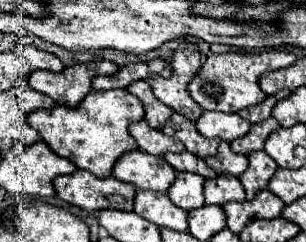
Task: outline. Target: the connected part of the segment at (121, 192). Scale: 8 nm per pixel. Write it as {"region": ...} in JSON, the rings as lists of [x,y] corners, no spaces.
{"region":[[[75,171],[71,175],[59,175],[53,179],[53,189],[59,199],[67,201],[69,205],[75,205],[85,211],[101,211],[101,209],[119,209],[119,211],[133,211],[133,197],[135,197],[135,187],[123,181],[117,181],[115,177],[105,177],[99,179],[91,175],[89,171]]]}

